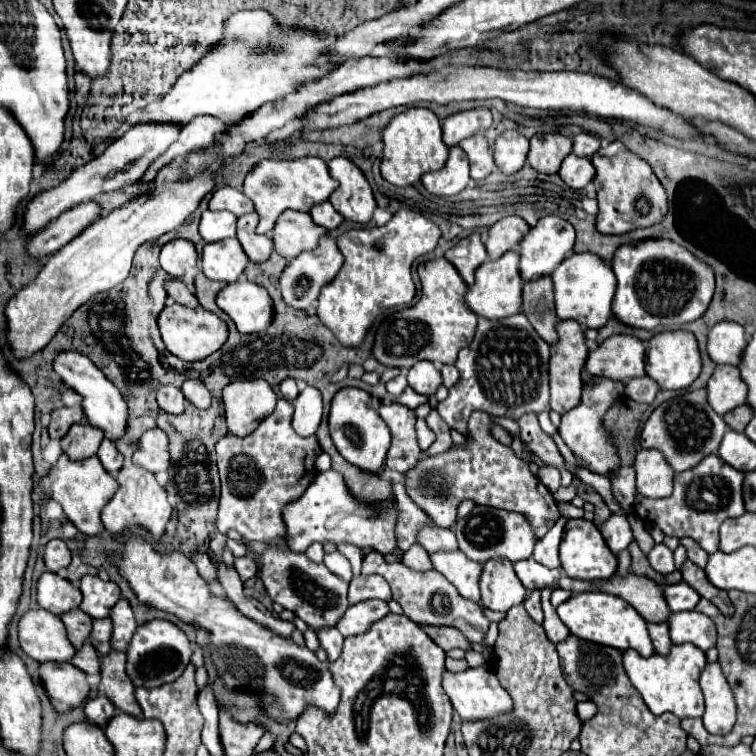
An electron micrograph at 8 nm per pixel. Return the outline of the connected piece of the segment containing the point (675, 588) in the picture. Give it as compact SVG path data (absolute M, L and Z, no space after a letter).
M685 582L673 584L673 586L665 586L663 588L663 596L665 602L669 606L671 612L683 612L683 610L693 610L699 602L699 594Z

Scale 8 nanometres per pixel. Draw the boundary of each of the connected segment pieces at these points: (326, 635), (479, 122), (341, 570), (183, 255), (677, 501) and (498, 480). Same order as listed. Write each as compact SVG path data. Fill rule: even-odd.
M323 628L321 632L317 632L321 646L327 650L329 662L337 660L341 656L341 648L343 648L343 636L337 632L337 628Z
M473 108L451 114L443 120L443 142L447 146L455 146L467 136L485 132L489 126L491 126L489 108Z
M331 552L331 554L325 554L325 558L323 558L323 564L333 572L333 574L337 574L337 576L341 576L343 580L351 580L351 576L353 576L353 572L351 572L351 564L349 564L349 560L341 554L341 552Z
M171 240L161 248L161 268L173 276L173 278L183 278L187 268L193 268L197 264L197 252L195 246L189 240Z
M707 456L705 460L701 460L697 468L675 474L673 496L647 500L637 494L635 514L641 520L653 522L655 526L659 526L665 536L675 536L675 538L689 536L707 554L713 554L719 548L719 526L727 518L737 518L745 514L741 484L743 484L741 472L737 472L735 468L729 468L725 462L719 460L719 456Z
M473 412L467 424L467 442L435 456L423 456L409 472L405 472L405 490L409 498L431 518L439 528L451 528L457 520L457 508L463 500L479 506L505 508L529 520L533 534L543 538L557 522L557 502L551 492L535 480L529 464L519 460L511 448L499 444L489 434L491 418L485 412Z

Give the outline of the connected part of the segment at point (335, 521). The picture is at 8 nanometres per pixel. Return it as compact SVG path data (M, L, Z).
M335 470L319 472L313 478L313 484L283 508L283 520L287 530L287 546L293 552L305 552L313 542L349 542L355 546L371 546L381 554L389 554L395 548L395 520L397 520L397 504L385 502L383 508L373 508L357 502L343 482L343 476Z

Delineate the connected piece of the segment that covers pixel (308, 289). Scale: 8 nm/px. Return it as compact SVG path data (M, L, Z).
M323 236L319 240L319 246L311 252L301 252L297 258L293 258L285 270L281 272L281 278L279 278L279 286L281 286L281 294L283 294L283 300L285 304L289 304L291 308L299 308L299 310L307 310L309 306L313 306L317 302L317 296L319 296L319 290L329 284L335 274L339 272L339 268L343 266L343 256L341 252L337 250L337 244L331 236Z

